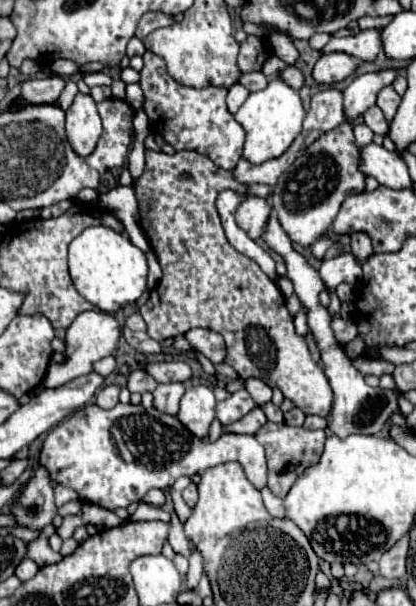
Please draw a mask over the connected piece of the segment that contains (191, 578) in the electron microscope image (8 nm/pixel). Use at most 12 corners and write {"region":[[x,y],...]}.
{"region":[[193,548],[189,570],[185,574],[187,588],[195,590],[203,576],[201,554]]}

